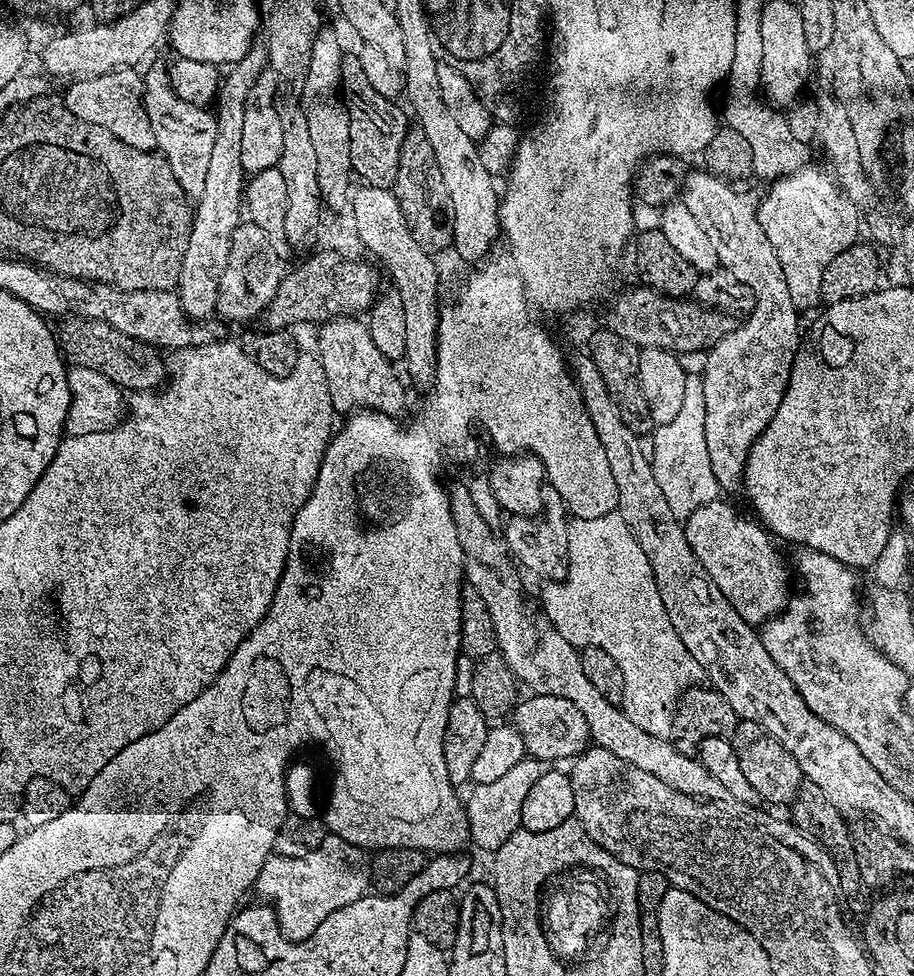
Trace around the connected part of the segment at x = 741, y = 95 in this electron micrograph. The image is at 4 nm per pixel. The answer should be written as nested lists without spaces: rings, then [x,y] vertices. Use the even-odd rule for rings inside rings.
[[[734,26],[734,30],[742,30],[740,44],[732,44],[732,61],[736,64],[736,68],[729,68],[728,75],[728,80],[733,82],[736,88],[726,86],[726,92],[734,96],[732,102],[736,102],[736,104],[722,106],[722,118],[725,125],[734,129],[746,142],[752,158],[753,173],[766,180],[780,179],[796,172],[807,163],[806,158],[810,156],[810,148],[807,143],[796,140],[790,134],[786,121],[782,121],[773,109],[768,114],[760,114],[761,106],[742,102],[744,98],[748,98],[750,86],[759,87],[759,43],[757,39],[750,38],[750,30],[746,32],[744,26]],[[744,34],[746,34],[746,38],[744,38]]]

